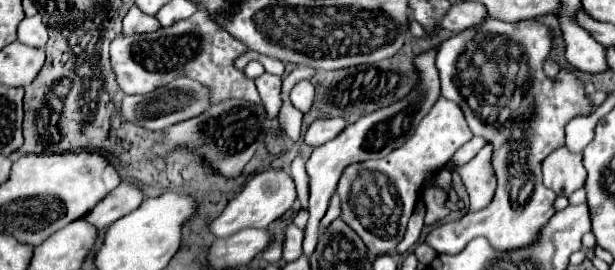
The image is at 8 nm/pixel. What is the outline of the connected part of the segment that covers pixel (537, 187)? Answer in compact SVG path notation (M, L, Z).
M486 16L480 24L466 28L452 38L448 38L436 56L436 66L440 70L442 96L456 102L474 136L482 136L492 144L492 168L498 180L496 194L492 202L480 212L468 212L464 218L454 220L450 224L436 226L428 236L426 244L430 244L438 254L458 254L464 246L478 236L490 240L496 250L514 250L532 244L538 236L538 230L554 216L554 200L556 192L542 184L542 160L552 154L556 148L564 146L564 126L576 118L592 112L592 98L584 92L584 82L578 78L574 68L560 66L560 72L554 78L544 74L544 62L552 50L552 30L536 20L520 20L520 22L500 22Z

